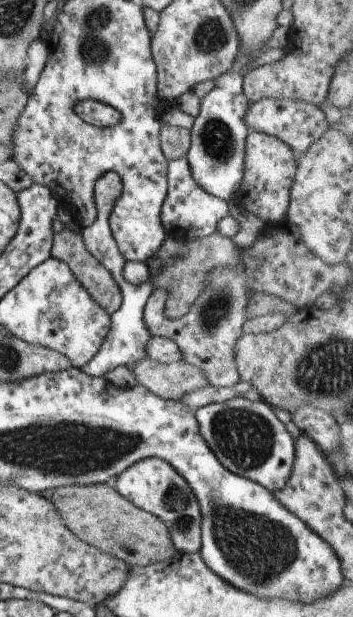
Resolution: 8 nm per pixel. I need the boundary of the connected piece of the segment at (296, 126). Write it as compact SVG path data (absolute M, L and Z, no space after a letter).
M264 98L252 103L246 114L246 123L251 132L275 135L286 142L292 148L296 162L330 128L326 123L325 113L318 104L291 99Z

